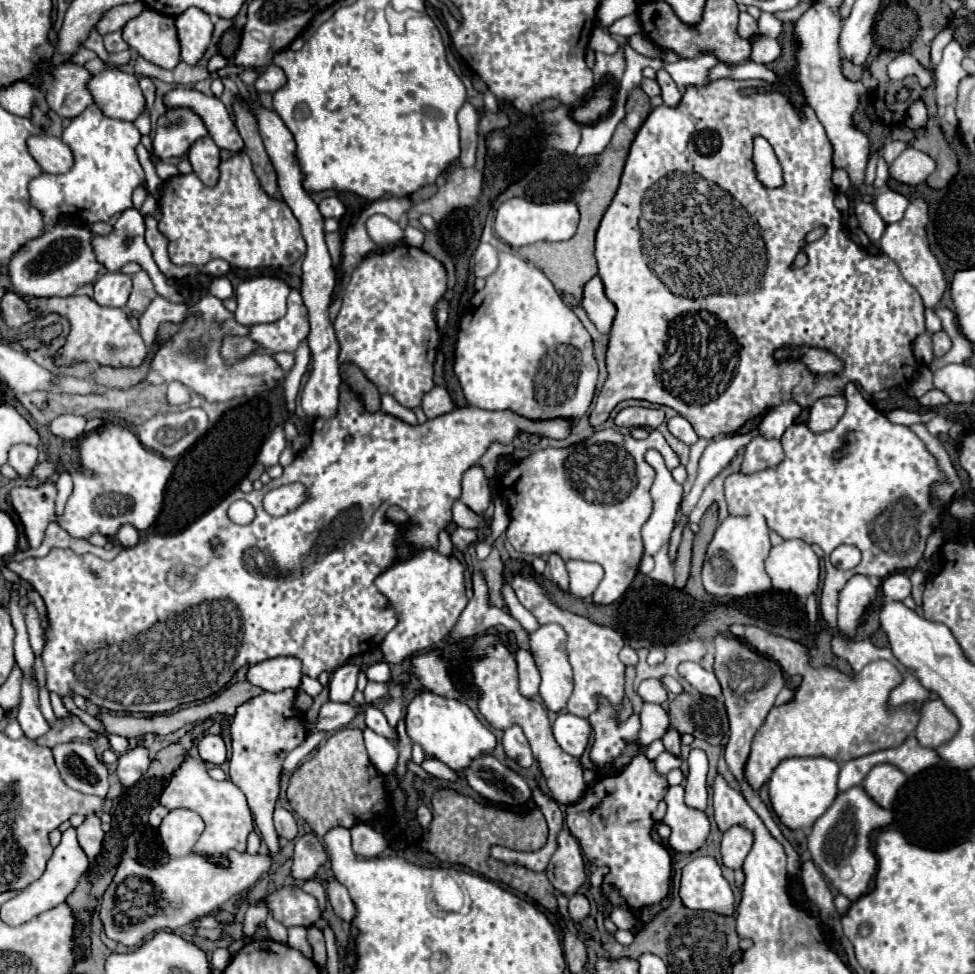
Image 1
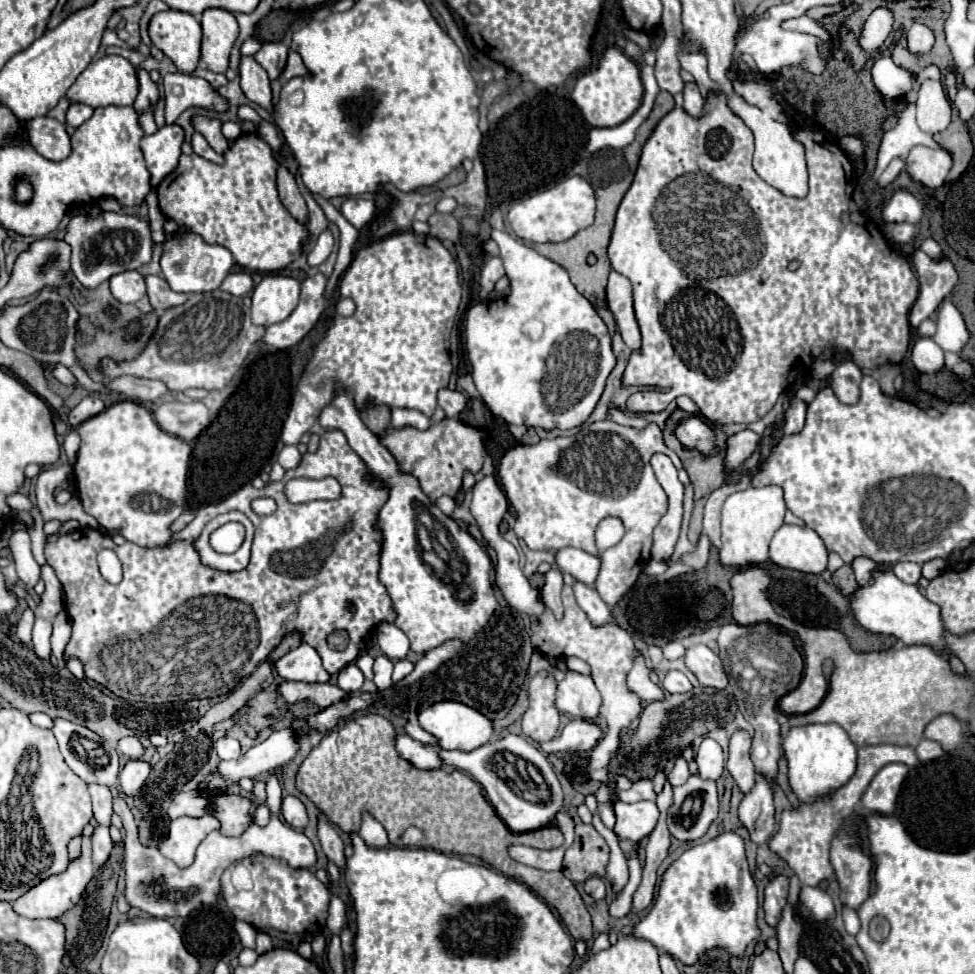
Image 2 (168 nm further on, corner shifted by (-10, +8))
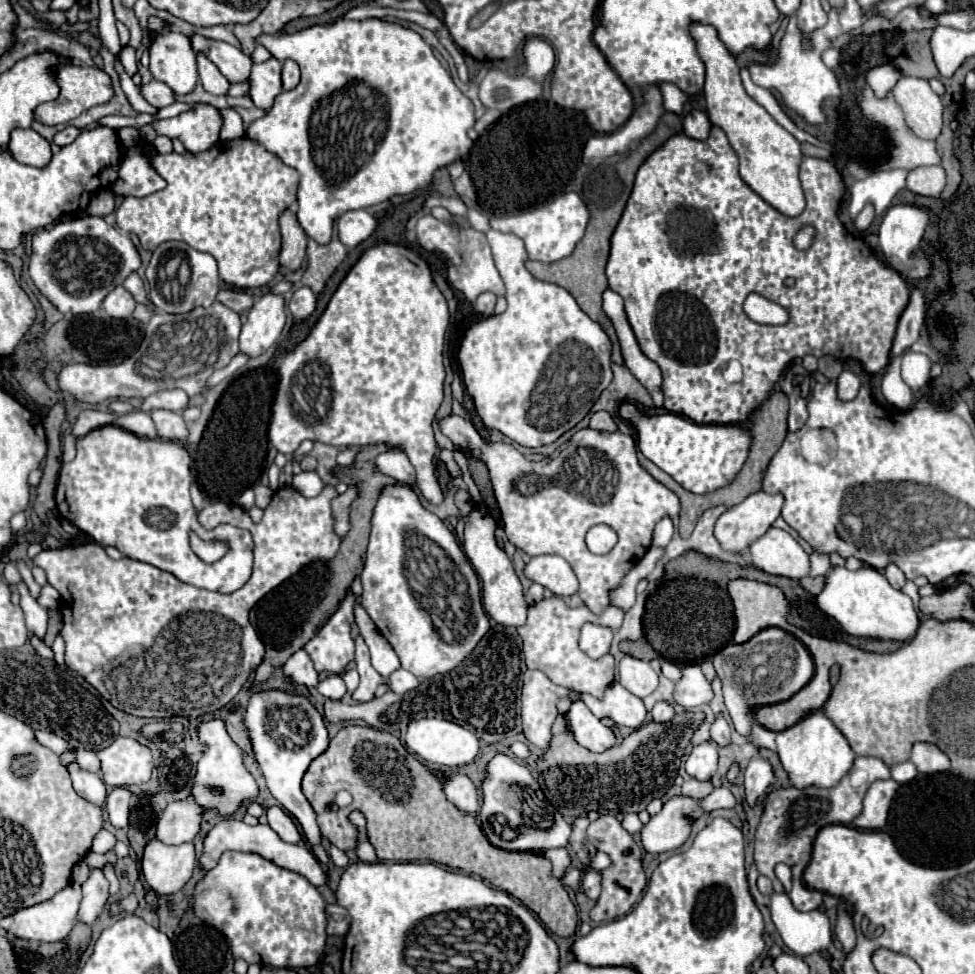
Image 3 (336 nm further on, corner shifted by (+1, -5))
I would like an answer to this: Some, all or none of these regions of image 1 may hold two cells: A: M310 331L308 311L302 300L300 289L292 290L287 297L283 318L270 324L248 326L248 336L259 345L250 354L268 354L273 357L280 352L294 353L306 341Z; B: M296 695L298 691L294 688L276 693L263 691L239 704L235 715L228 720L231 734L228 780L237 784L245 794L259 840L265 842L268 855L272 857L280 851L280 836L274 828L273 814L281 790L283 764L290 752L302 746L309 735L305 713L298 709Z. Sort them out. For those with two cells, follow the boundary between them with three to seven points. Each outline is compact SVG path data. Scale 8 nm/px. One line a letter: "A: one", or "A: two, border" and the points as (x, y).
A: one
B: one

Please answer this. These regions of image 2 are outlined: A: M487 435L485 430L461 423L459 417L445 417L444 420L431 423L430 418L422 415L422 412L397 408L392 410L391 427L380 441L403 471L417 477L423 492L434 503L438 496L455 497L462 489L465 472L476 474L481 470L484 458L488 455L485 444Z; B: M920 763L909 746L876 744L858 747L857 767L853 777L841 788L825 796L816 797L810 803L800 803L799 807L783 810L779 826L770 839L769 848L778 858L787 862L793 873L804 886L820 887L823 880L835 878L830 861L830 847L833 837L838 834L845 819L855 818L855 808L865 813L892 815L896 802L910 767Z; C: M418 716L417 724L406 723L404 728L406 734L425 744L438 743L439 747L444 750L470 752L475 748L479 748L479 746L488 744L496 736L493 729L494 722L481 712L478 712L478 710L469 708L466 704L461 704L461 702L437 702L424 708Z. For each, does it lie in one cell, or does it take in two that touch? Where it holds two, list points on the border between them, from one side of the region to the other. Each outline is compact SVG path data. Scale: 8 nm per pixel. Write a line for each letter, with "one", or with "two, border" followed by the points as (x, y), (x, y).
A: two, border (431, 424), (424, 430), (414, 427), (398, 429), (391, 427)
B: two, border (909, 767), (905, 763), (887, 763), (872, 778), (862, 793), (859, 800), (860, 807)
C: two, border (417, 724), (427, 732), (437, 742)

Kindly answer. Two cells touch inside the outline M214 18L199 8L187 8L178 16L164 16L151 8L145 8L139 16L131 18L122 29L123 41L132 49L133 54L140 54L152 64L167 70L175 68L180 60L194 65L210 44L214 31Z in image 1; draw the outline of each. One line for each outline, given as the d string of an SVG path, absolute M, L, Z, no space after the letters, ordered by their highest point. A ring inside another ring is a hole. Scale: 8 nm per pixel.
M146 7L139 16L131 18L123 25L122 38L132 49L133 54L140 54L145 60L160 66L160 68L171 70L180 62L180 46L176 39L176 28L172 16L164 16Z
M191 7L174 16L173 23L180 46L180 60L194 65L204 56L210 44L214 18L199 8Z

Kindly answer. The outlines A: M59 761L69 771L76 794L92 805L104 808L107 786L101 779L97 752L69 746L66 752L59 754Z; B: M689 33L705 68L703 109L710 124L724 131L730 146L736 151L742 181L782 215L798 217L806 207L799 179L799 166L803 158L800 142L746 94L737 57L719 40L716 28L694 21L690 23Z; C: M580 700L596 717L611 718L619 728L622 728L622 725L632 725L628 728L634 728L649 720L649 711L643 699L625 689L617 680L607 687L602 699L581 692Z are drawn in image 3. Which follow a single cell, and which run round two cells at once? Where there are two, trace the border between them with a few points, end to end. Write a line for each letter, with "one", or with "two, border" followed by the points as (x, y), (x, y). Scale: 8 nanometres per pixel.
A: two, border (67, 768), (72, 762), (75, 762), (82, 769), (99, 773)
B: one
C: one

